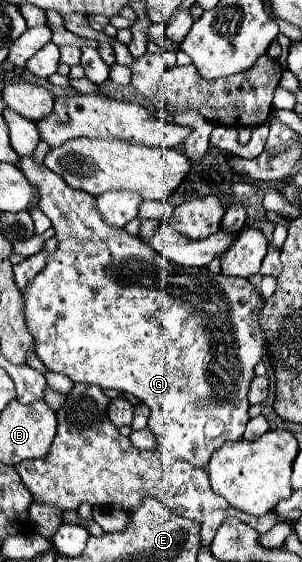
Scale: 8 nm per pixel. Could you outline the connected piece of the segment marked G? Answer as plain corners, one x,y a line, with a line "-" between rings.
30,156
20,158
20,170
24,172
24,176
28,176
28,180
32,184
38,186
40,210
52,220
52,226
56,228
56,238
58,238
58,248
56,248
56,252
52,252
48,256
46,268
34,278
34,282
24,292
24,300
26,300
24,316
26,316
26,324
30,328
30,334
36,340
38,358
44,362
44,366
48,370
62,372
74,382
96,384
100,388
118,388
122,392
134,394
136,398
140,398
142,404
146,404
150,408
148,428
154,432
154,436
158,440
156,454
160,456
160,460
164,460
164,462
186,460
196,468
204,468
210,460
210,454
216,448
220,448
222,442
226,442
226,440
234,442
234,440
242,438
246,422
250,420
250,416
248,416
248,406
250,406
248,404
248,388
250,388
252,378
256,376
254,366
262,360
262,346
264,346
264,336
262,336
262,330
258,324
258,312
264,306
262,296
244,278
222,276
222,274
214,276
206,268
188,270
188,268
180,268
180,266
164,260
164,256
160,256
160,252
152,252
152,248
148,248
148,244
144,244
138,236
130,236
124,228
112,228
110,224
106,224
102,220
100,212
96,212
96,198
94,196
68,188
68,184
58,174
50,172
48,168
38,168

